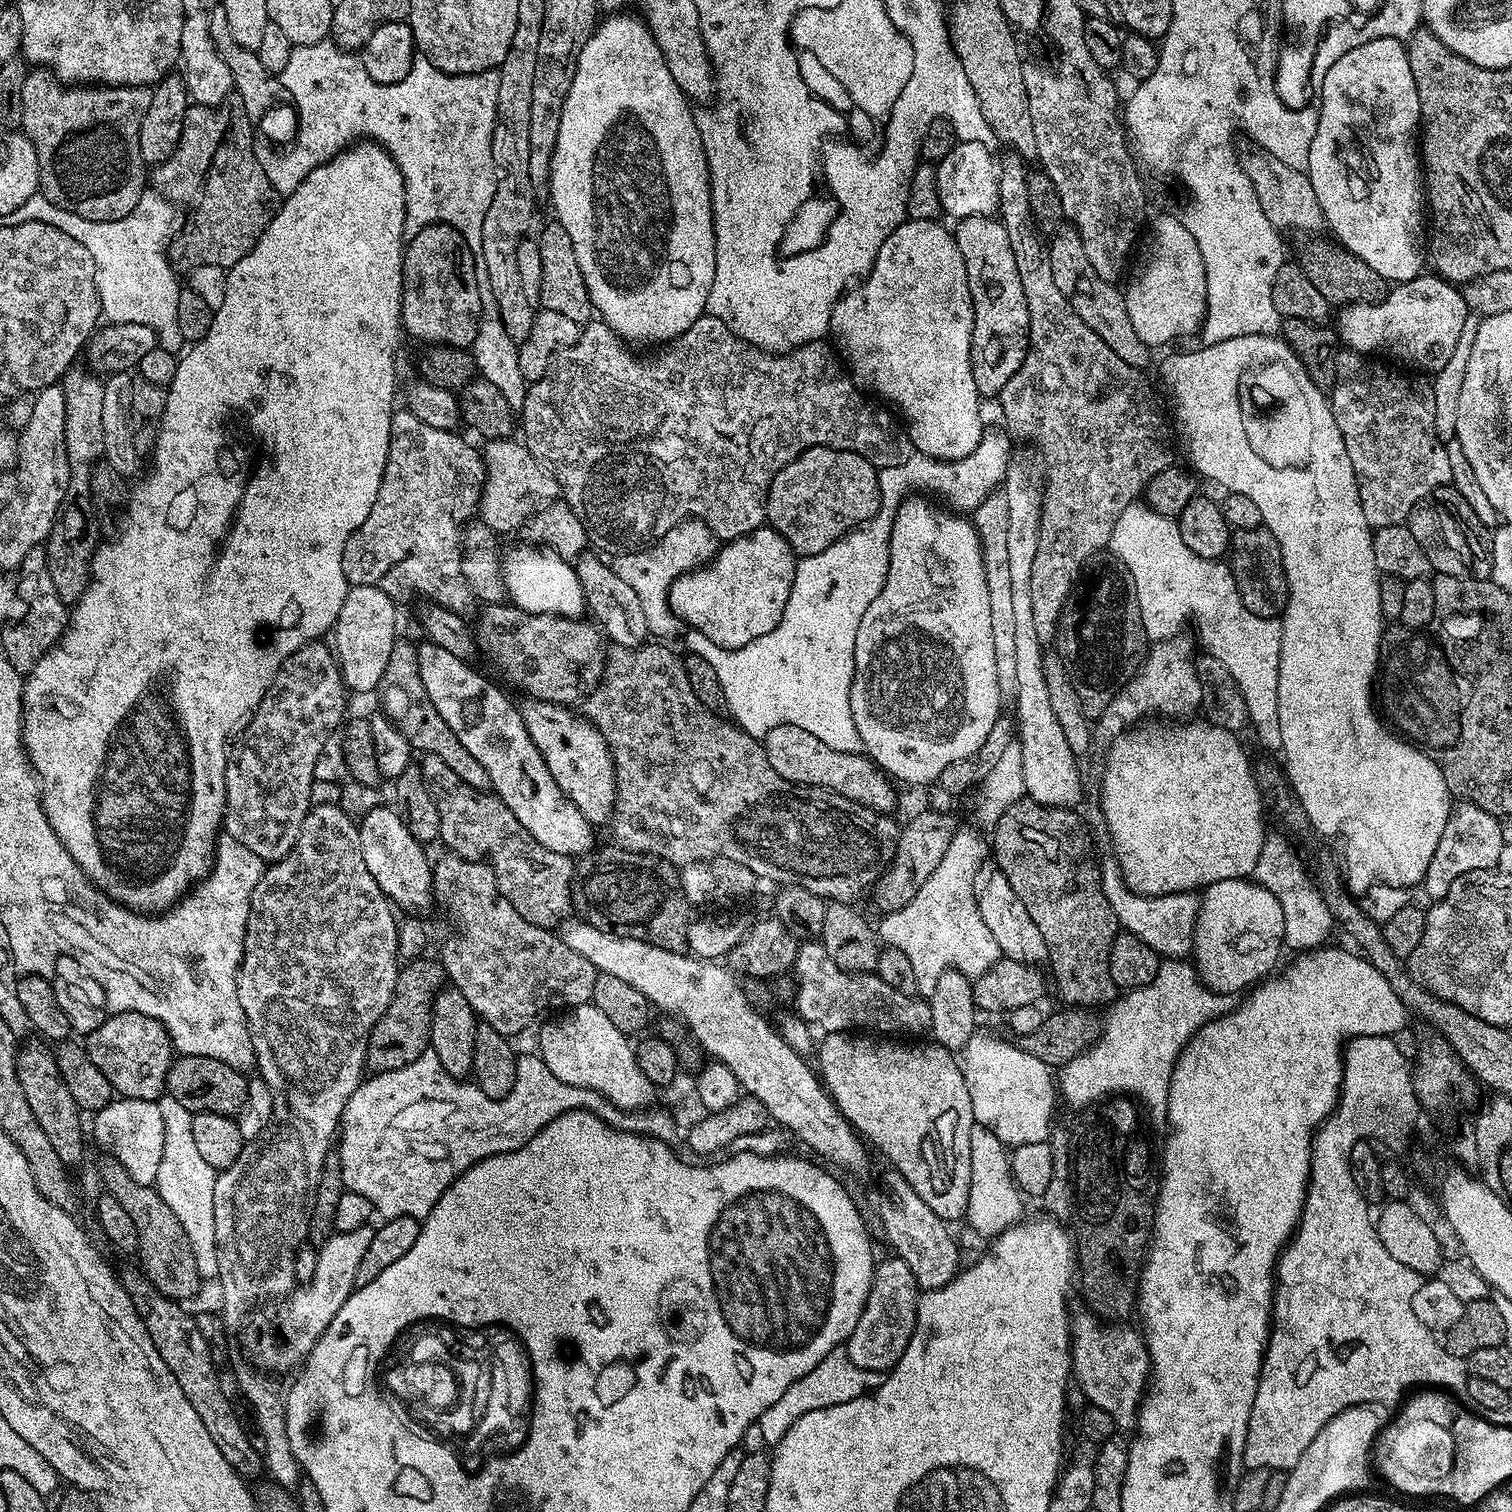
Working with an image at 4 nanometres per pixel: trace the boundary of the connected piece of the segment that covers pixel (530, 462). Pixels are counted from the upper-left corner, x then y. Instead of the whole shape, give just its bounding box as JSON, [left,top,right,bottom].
[479,439,561,534]

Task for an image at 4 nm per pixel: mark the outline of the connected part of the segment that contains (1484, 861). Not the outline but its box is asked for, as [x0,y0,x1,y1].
[1422,802,1506,901]

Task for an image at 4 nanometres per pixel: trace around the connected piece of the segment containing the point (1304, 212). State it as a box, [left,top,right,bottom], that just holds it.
[1238,150,1325,234]

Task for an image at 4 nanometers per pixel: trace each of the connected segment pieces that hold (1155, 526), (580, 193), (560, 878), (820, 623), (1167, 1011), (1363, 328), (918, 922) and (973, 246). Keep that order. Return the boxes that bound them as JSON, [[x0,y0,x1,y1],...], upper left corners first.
[[1110,502,1282,750],[546,14,716,346],[420,754,573,929],[683,454,936,751],[1058,959,1233,1125],[1336,274,1470,374],[879,827,1002,998],[954,216,1028,397]]

